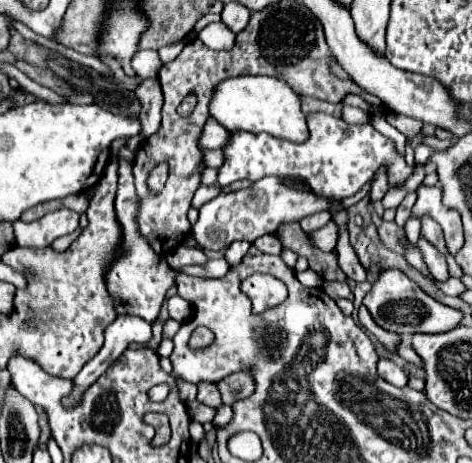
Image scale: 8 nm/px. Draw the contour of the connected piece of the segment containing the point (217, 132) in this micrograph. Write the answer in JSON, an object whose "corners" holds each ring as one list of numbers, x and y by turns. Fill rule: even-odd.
{"corners":[[212,117,206,121,200,139,198,139,198,147,202,151,208,149,220,149,220,143,224,143,224,135,228,135,228,131,224,127,220,127]]}

